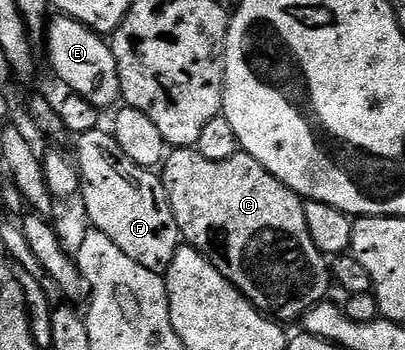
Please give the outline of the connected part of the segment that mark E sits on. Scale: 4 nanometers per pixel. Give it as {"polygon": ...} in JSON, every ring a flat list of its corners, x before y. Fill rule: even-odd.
{"polygon":[[56,16,49,21,46,27,46,39,48,38,48,58,52,61,52,70,65,82,71,93,90,100,97,110,107,111,107,106,115,107,121,101,120,81,118,80,118,64,114,60,114,52,111,45,101,35,95,34,89,26,84,26,78,20,67,16]]}

